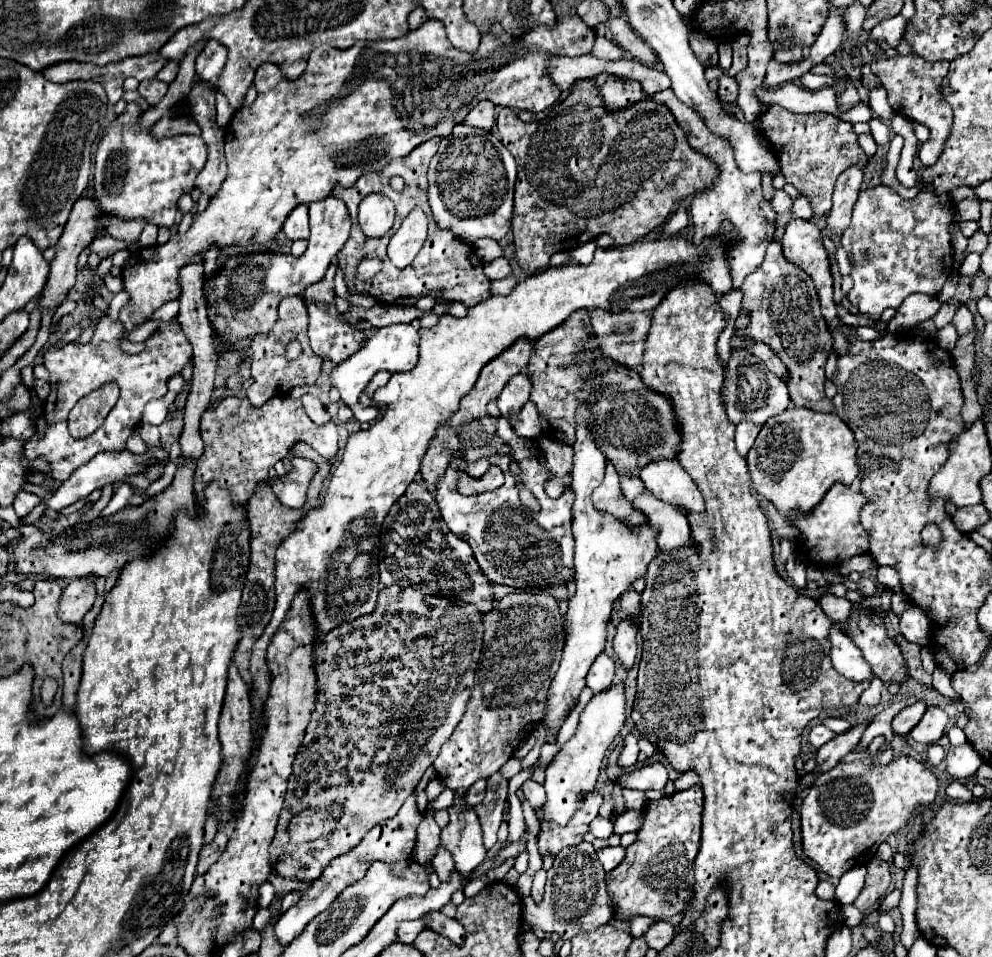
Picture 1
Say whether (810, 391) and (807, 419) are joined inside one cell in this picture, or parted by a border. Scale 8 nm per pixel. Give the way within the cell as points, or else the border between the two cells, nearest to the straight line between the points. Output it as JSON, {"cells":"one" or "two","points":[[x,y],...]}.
{"cells":"two","points":[[792,406],[806,407],[811,408],[812,410],[822,411],[825,413],[837,414]]}

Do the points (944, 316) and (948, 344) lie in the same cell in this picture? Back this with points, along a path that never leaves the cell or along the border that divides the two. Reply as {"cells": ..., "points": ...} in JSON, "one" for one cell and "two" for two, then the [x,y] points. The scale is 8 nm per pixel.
{"cells":"two","points":[[938,332],[939,330],[945,329],[945,327],[951,325]]}

